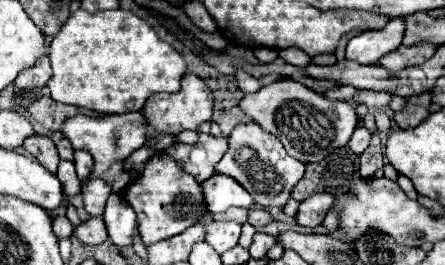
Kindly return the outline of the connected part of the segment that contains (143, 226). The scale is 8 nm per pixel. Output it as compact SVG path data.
M156 154L146 162L142 174L124 188L124 200L134 208L138 216L140 236L146 246L172 238L184 232L186 228L194 226L196 222L200 222L186 218L202 218L206 214L202 184L198 184L194 176L184 172L180 164L166 154Z

